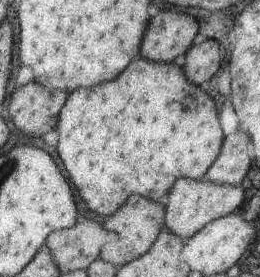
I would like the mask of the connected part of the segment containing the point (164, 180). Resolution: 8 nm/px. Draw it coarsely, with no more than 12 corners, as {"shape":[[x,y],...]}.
{"shape":[[180,66],[69,92],[55,148],[90,211],[202,180],[222,138]]}

